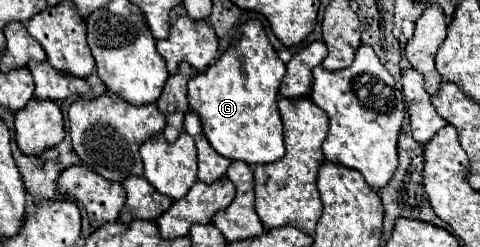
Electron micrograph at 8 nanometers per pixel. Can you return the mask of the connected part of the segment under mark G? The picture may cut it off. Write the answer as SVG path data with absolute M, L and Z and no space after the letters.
M247 20L239 30L221 58L189 80L189 108L201 116L203 132L221 156L255 166L281 160L285 154L283 122L277 108L285 64L273 50L259 20Z

